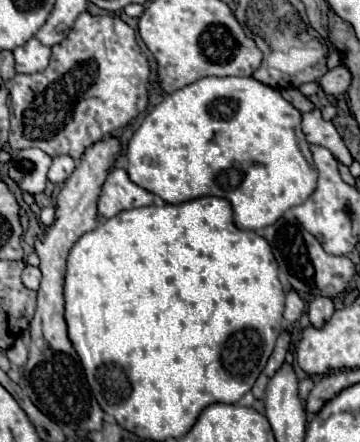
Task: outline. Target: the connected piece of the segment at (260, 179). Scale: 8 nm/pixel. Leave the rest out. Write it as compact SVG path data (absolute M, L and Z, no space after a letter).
M207 76L165 96L163 102L145 116L145 120L129 140L127 174L131 182L151 194L161 196L169 204L187 202L201 196L225 198L233 204L235 226L239 226L241 230L257 230L277 222L287 208L305 202L317 186L317 170L313 170L313 166L301 154L299 138L301 112L293 104L289 104L279 90L265 86L255 78Z

